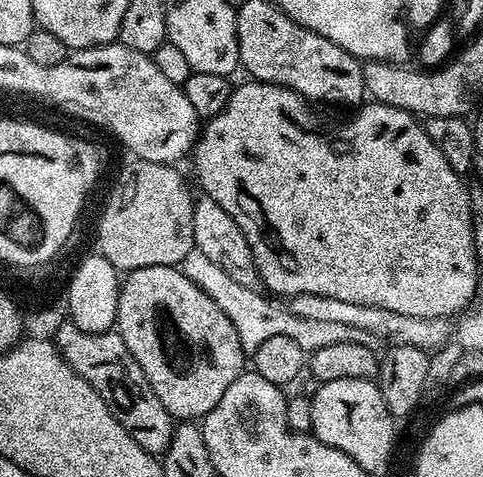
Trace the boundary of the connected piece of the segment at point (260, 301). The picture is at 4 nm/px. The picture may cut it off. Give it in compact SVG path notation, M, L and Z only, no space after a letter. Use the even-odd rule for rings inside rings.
M194 250L190 254L186 254L182 270L186 274L186 278L190 278L190 282L194 282L202 291L210 294L210 298L214 298L214 302L218 302L222 314L226 314L226 318L230 318L230 322L234 322L234 330L238 330L240 345L245 350L256 349L266 341L266 338L279 335L285 335L298 342L298 346L306 354L317 352L322 346L330 346L334 342L358 342L366 345L373 343L374 336L371 332L364 332L354 326L343 325L342 322L321 322L319 318L296 316L289 312L283 303L273 299L271 295L234 282L234 278L230 278L230 274L226 274L226 270L222 270L222 266L210 262L210 258L206 258L206 254L201 252Z

